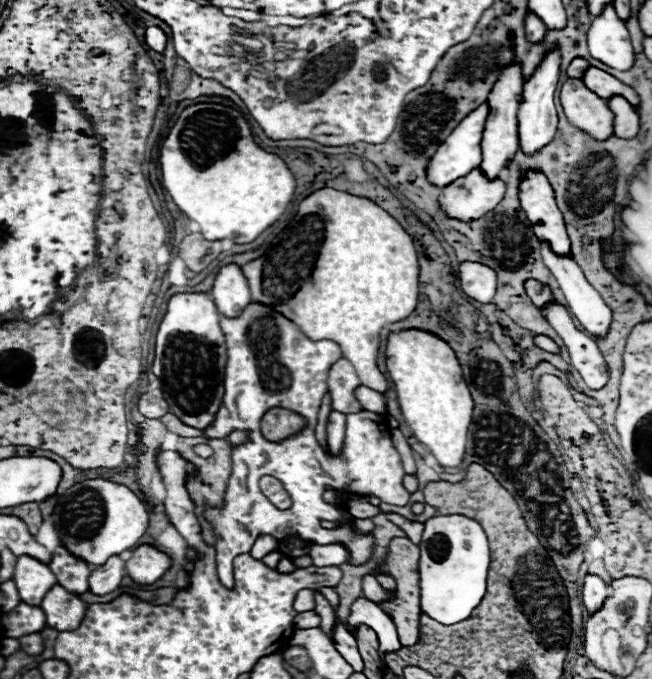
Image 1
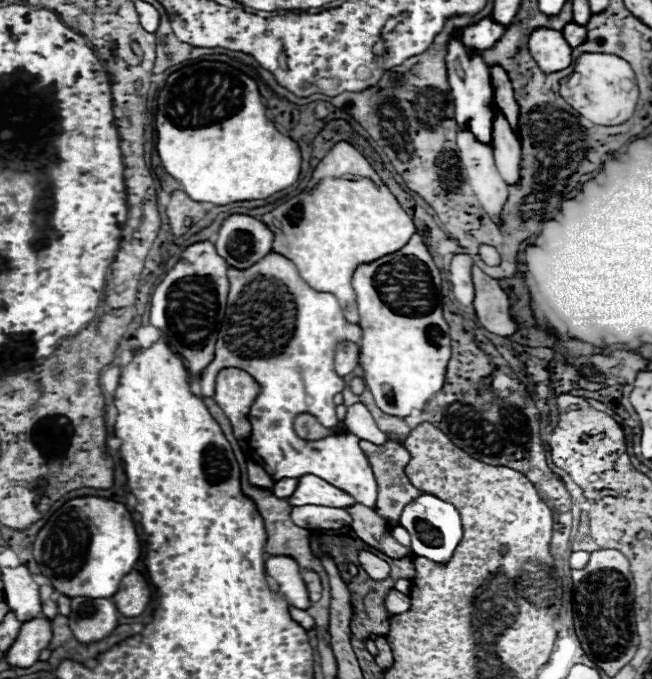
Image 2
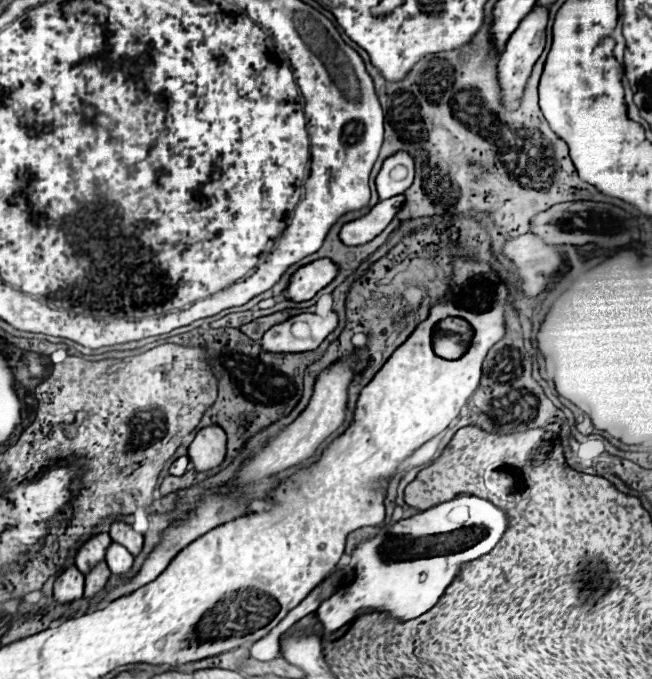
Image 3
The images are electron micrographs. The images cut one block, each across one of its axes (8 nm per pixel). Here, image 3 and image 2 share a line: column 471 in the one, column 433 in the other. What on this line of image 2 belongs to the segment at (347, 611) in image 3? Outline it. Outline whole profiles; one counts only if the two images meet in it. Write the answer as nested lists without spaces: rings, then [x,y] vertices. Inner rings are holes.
[[[422,494],[414,502],[410,502],[400,516],[400,526],[404,526],[410,532],[412,544],[410,548],[414,550],[416,556],[424,556],[434,560],[436,564],[448,564],[450,558],[454,556],[458,544],[462,542],[464,530],[462,530],[462,518],[450,502],[444,502],[432,494]]]

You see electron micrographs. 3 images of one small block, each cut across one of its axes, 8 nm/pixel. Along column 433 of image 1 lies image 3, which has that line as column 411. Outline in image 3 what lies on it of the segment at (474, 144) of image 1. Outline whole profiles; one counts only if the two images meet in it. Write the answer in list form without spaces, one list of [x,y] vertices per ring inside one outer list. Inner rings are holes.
[[[398,152],[392,158],[384,160],[382,170],[376,178],[376,188],[380,200],[392,198],[408,190],[414,180],[414,158],[408,152]]]

